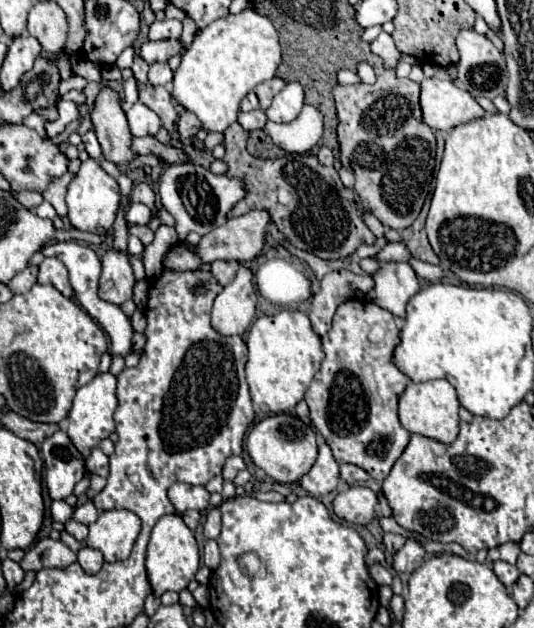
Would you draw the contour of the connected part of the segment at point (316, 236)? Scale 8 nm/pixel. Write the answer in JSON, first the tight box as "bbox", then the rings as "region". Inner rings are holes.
{"bbox":[224,123,376,261],"region":[[[232,123],[224,131],[224,161],[230,165],[226,177],[242,179],[246,185],[246,197],[232,207],[228,213],[230,219],[240,217],[250,209],[266,209],[270,213],[270,221],[294,247],[328,261],[350,257],[362,243],[376,243],[376,237],[362,219],[356,193],[342,185],[334,167],[320,165],[314,155],[292,155],[288,159],[262,161],[248,153],[246,141],[248,131],[244,131],[240,123]]]}

